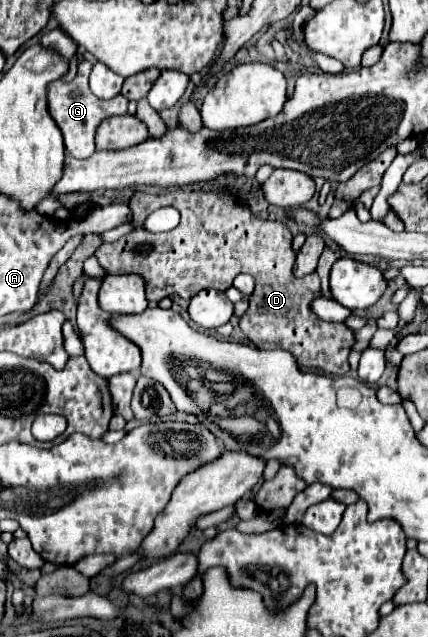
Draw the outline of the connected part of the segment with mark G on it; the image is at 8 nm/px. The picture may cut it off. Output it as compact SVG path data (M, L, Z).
M80 61L78 63L78 75L74 77L74 81L70 81L70 83L52 81L52 85L48 85L48 111L64 135L66 153L72 157L90 157L96 149L94 135L96 135L98 125L106 117L124 115L126 105L128 105L128 99L124 95L118 95L110 101L102 101L92 93L89 87L89 76L92 68L93 64L90 61Z

